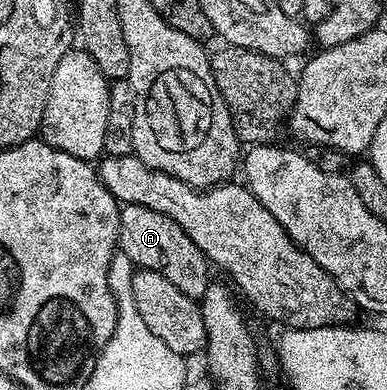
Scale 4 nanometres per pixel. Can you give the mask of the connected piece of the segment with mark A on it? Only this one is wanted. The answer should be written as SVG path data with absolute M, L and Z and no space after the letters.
M125 203L119 209L118 250L130 259L136 268L153 273L161 273L168 281L173 281L181 293L196 301L202 299L209 282L207 256L189 241L185 229L177 225L165 213L157 213L145 205Z

